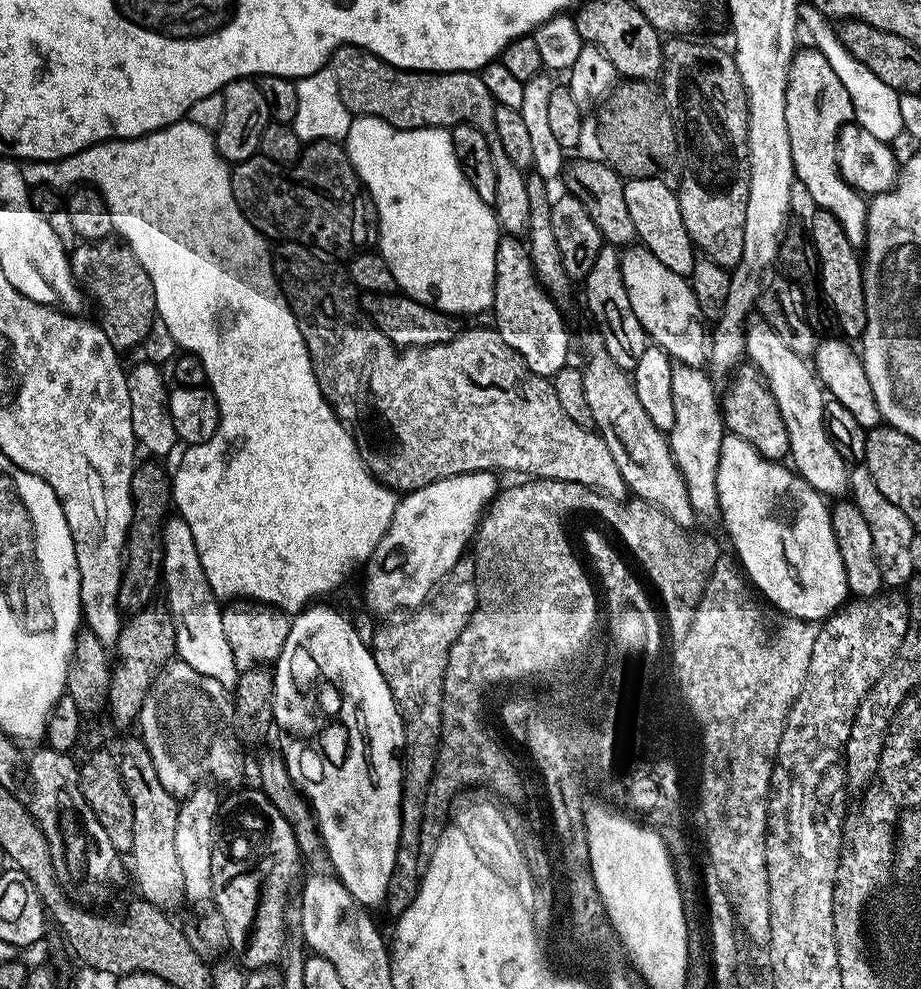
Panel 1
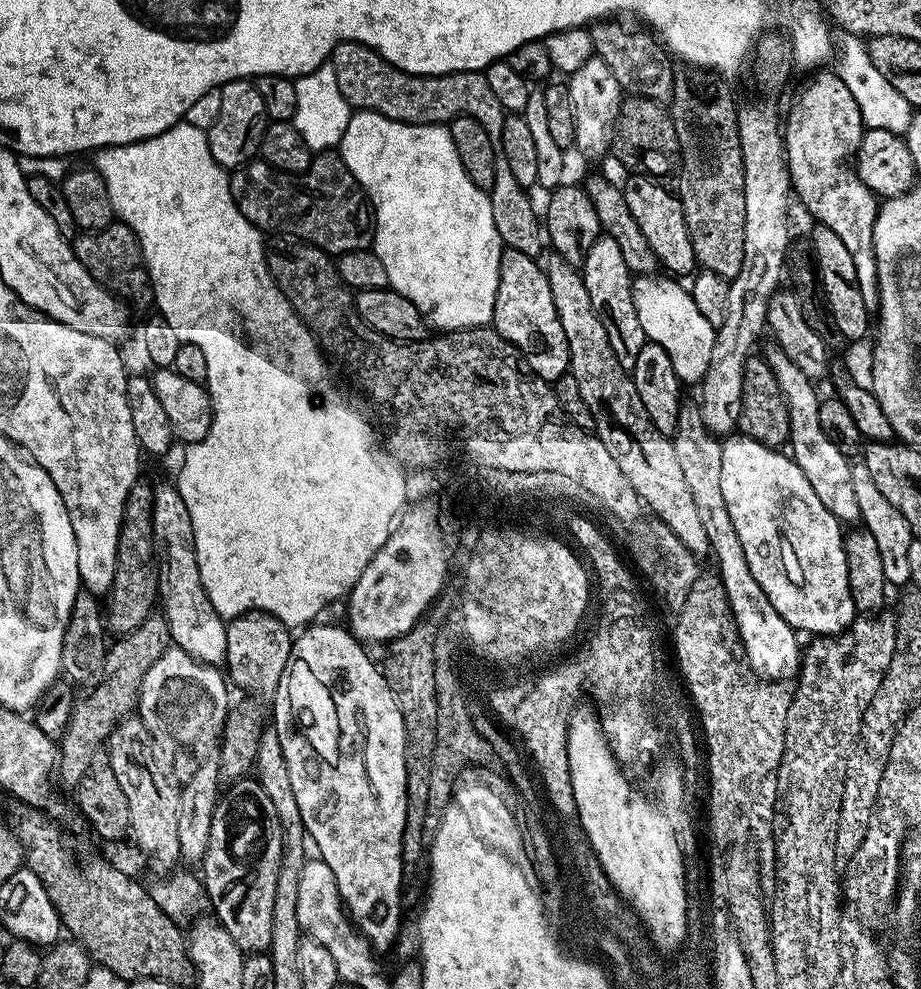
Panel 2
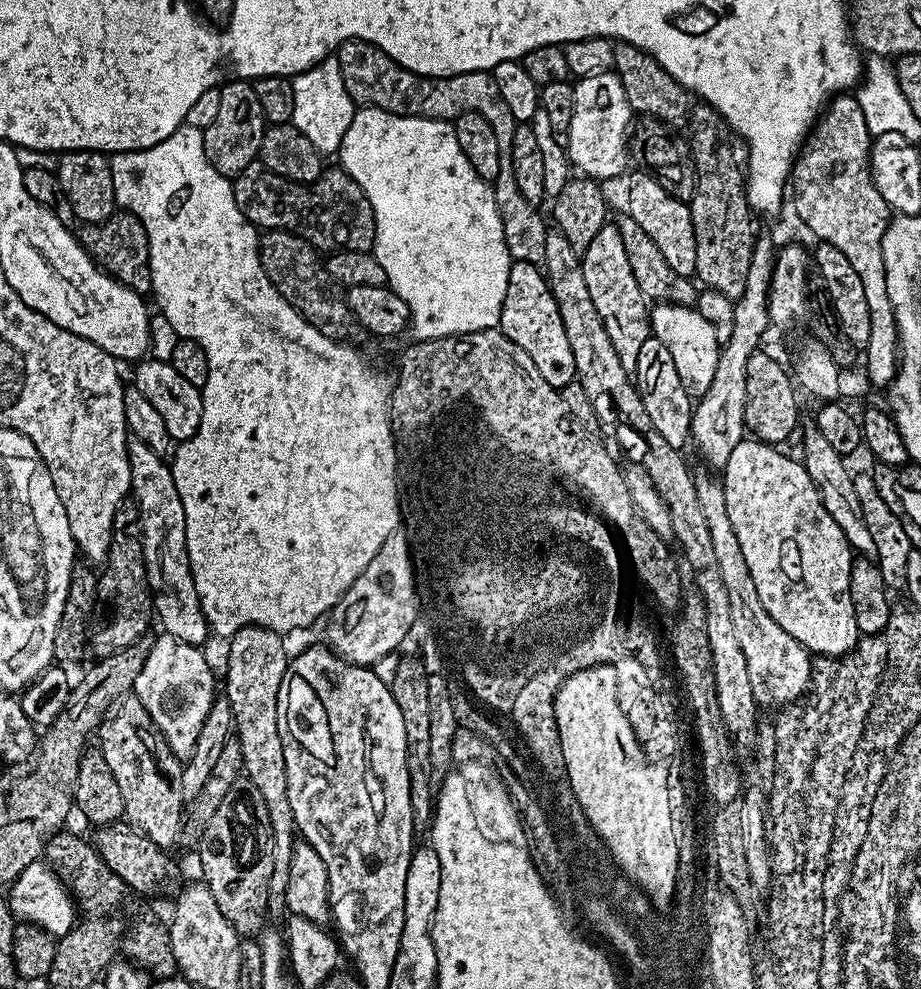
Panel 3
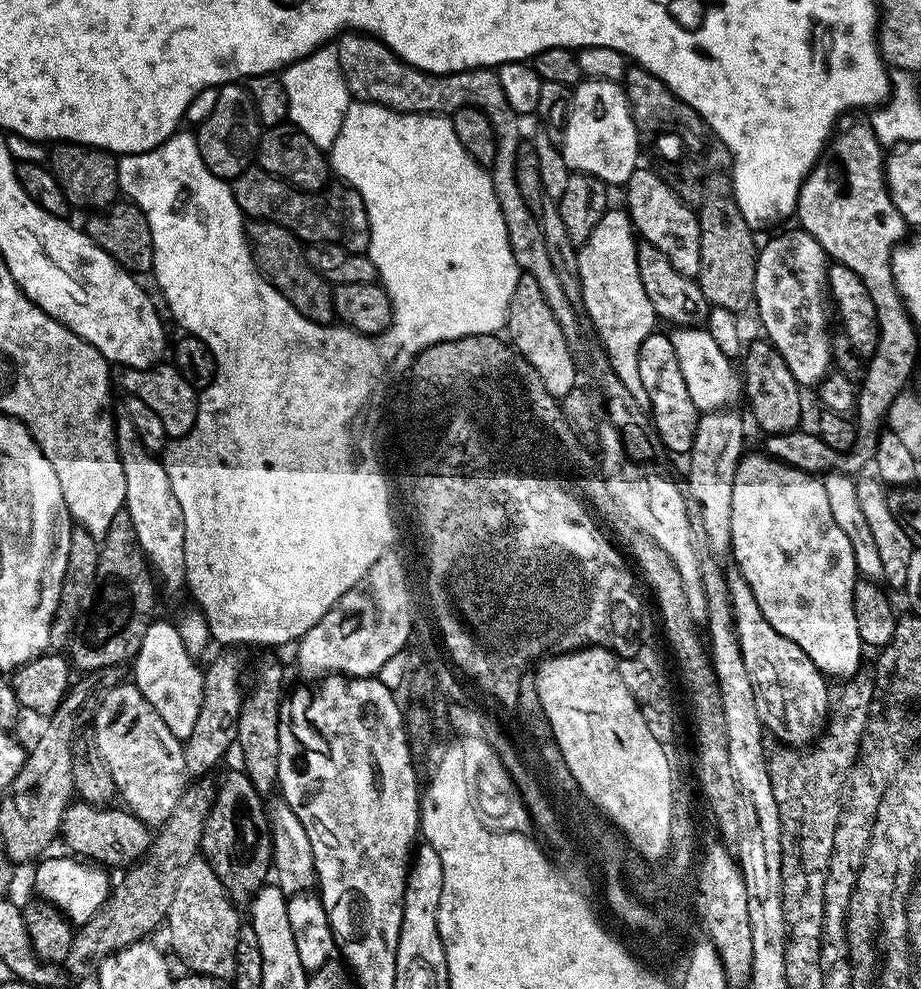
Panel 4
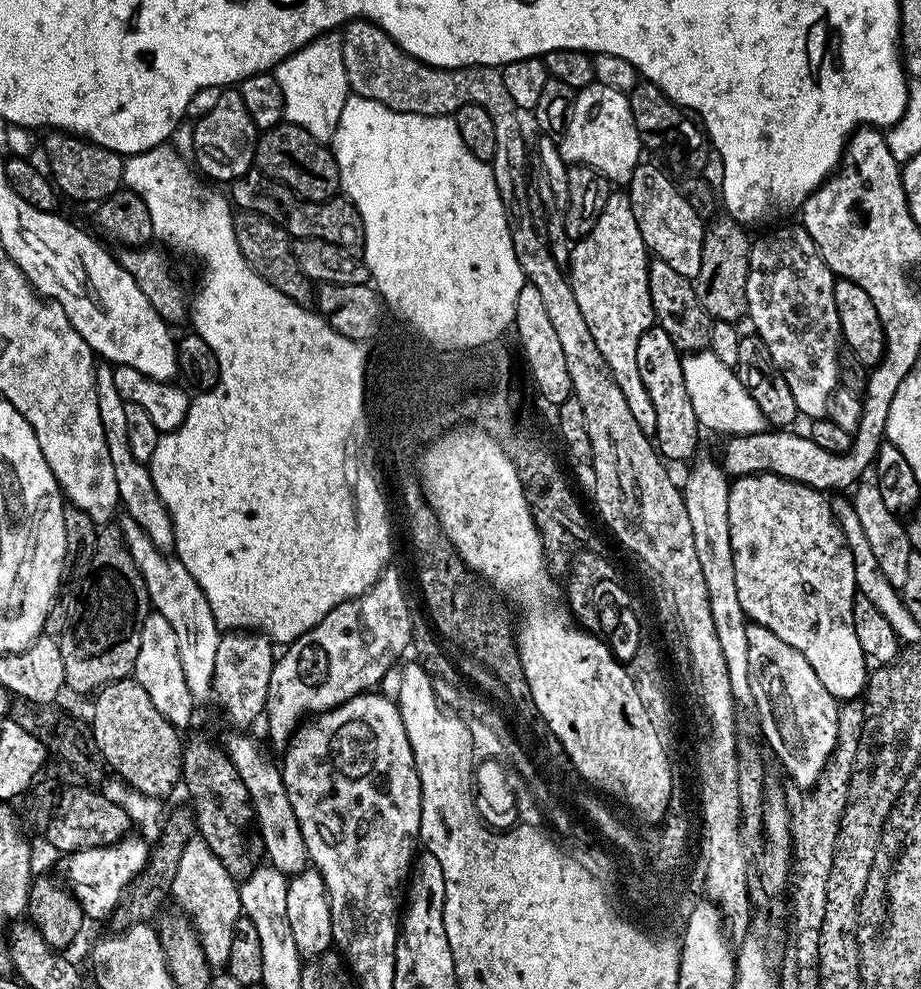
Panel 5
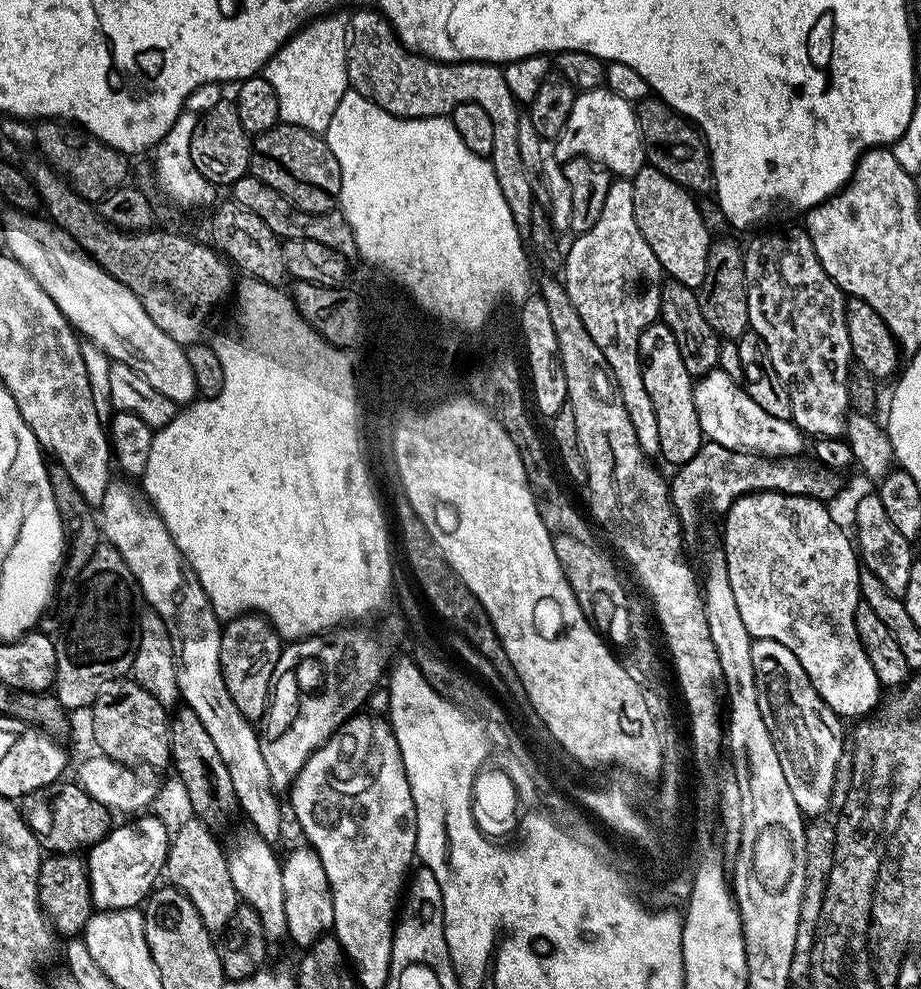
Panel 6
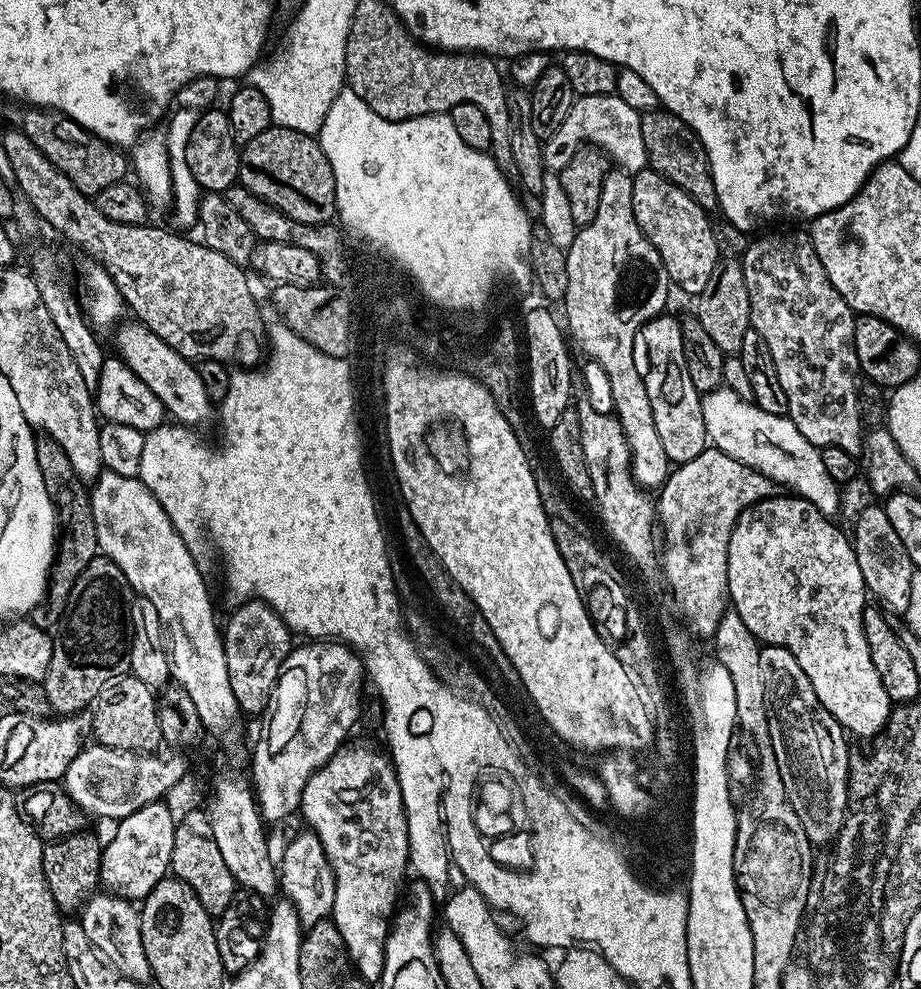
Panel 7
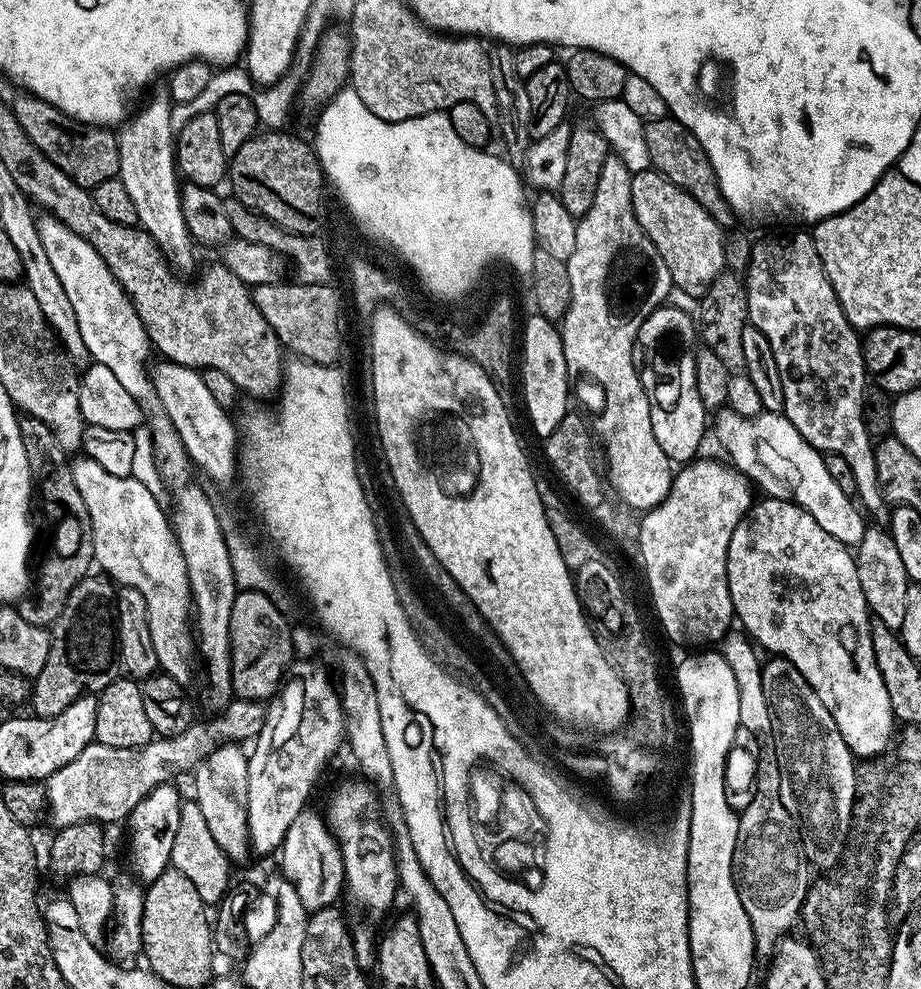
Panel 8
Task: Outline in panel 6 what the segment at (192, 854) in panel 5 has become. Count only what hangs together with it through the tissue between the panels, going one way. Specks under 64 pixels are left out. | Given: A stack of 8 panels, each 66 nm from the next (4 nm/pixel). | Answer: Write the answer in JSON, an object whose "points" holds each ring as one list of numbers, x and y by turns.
{"points":[[193,818,186,822,171,837,168,849,166,876,173,888,179,888,197,907,202,922,213,934,220,934,227,929,230,918,238,907,236,887,230,878,228,858,225,849,220,849,216,841,217,833,200,819]]}

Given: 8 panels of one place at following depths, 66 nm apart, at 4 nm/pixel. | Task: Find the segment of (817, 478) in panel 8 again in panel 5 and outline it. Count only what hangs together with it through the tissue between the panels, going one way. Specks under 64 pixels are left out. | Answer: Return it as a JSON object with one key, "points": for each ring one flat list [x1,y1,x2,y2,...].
{"points":[[712,351,687,353,682,359,682,378,686,378,686,394,690,394,690,406,694,406,701,429,724,432,725,437,765,431,766,421,762,410,758,410,758,402,750,398,744,381,734,369,726,366,726,362,718,362]]}

